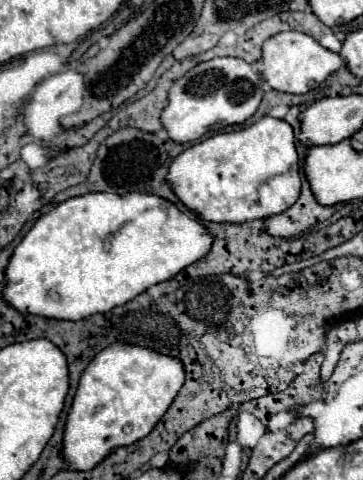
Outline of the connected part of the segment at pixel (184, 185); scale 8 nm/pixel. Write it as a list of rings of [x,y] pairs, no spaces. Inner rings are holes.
[[[268,116],[244,130],[210,136],[174,158],[168,168],[168,184],[202,222],[242,224],[276,216],[290,208],[300,194],[292,126]]]

